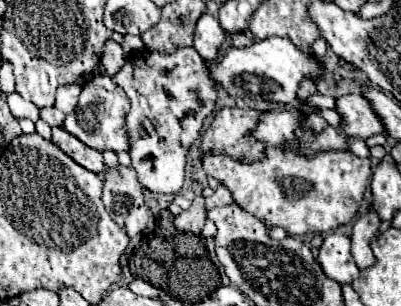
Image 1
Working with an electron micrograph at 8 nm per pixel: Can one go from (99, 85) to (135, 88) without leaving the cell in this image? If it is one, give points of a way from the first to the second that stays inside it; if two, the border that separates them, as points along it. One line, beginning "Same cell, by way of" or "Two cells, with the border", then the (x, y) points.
Two cells, with the border (112, 77), (112, 80), (120, 88), (124, 89), (131, 102), (131, 110), (126, 116), (127, 133), (130, 139), (129, 152)

